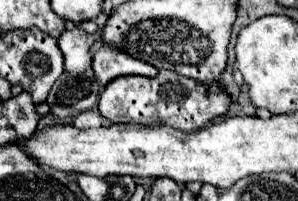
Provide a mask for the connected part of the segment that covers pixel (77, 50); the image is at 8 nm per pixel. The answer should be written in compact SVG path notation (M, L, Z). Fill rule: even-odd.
M75 26L75 30L65 30L59 36L59 48L63 52L65 58L65 70L59 76L59 80L53 84L47 104L51 106L51 114L57 120L65 120L69 116L77 116L83 110L91 110L97 104L97 96L99 96L99 84L95 84L95 80L91 82L91 46L95 42L95 36L83 32L81 28Z

